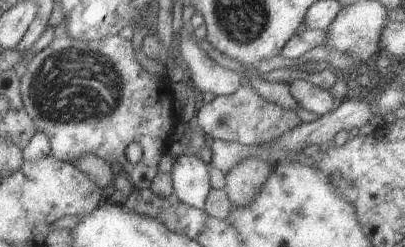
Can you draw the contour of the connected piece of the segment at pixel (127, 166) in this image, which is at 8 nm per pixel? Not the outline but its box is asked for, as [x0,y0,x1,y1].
[21,34,182,189]

